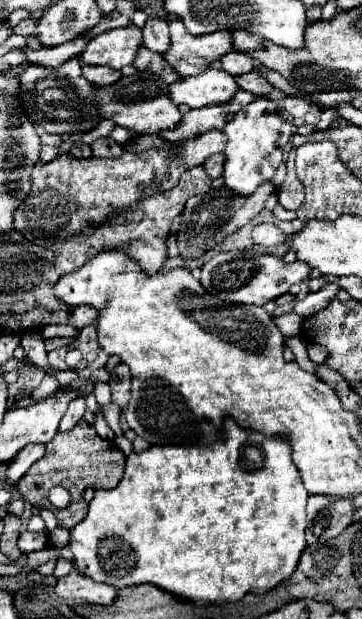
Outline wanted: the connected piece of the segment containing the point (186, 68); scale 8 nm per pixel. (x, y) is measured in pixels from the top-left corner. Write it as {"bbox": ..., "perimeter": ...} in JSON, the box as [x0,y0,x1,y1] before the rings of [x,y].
{"bbox":[164,19,232,77],"perimeter":[[[178,19],[170,21],[170,37],[172,43],[164,53],[164,59],[182,77],[204,73],[212,61],[218,61],[222,55],[232,51],[230,31],[214,31],[194,37]]]}

